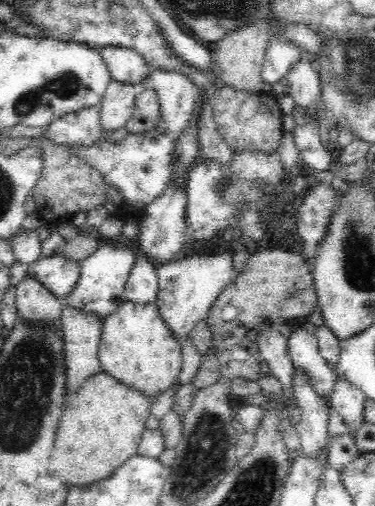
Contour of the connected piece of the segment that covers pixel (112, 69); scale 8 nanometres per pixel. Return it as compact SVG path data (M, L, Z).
M102 48L100 58L112 76L112 82L118 84L136 84L140 88L144 78L148 78L148 68L142 56L128 48Z

